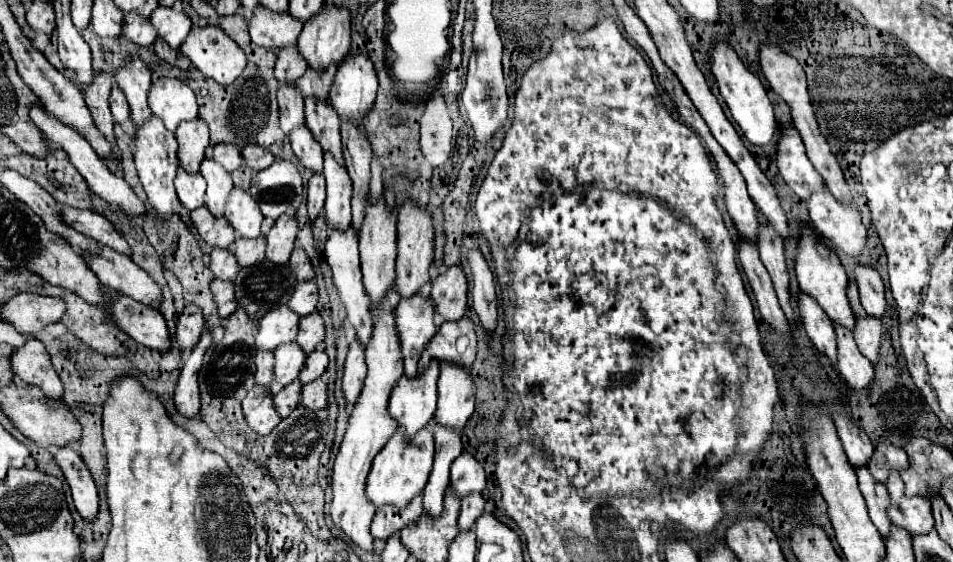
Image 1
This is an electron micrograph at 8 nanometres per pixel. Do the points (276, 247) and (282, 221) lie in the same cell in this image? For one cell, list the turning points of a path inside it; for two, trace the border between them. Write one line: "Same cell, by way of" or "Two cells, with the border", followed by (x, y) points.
Same cell, by way of (282, 234)

